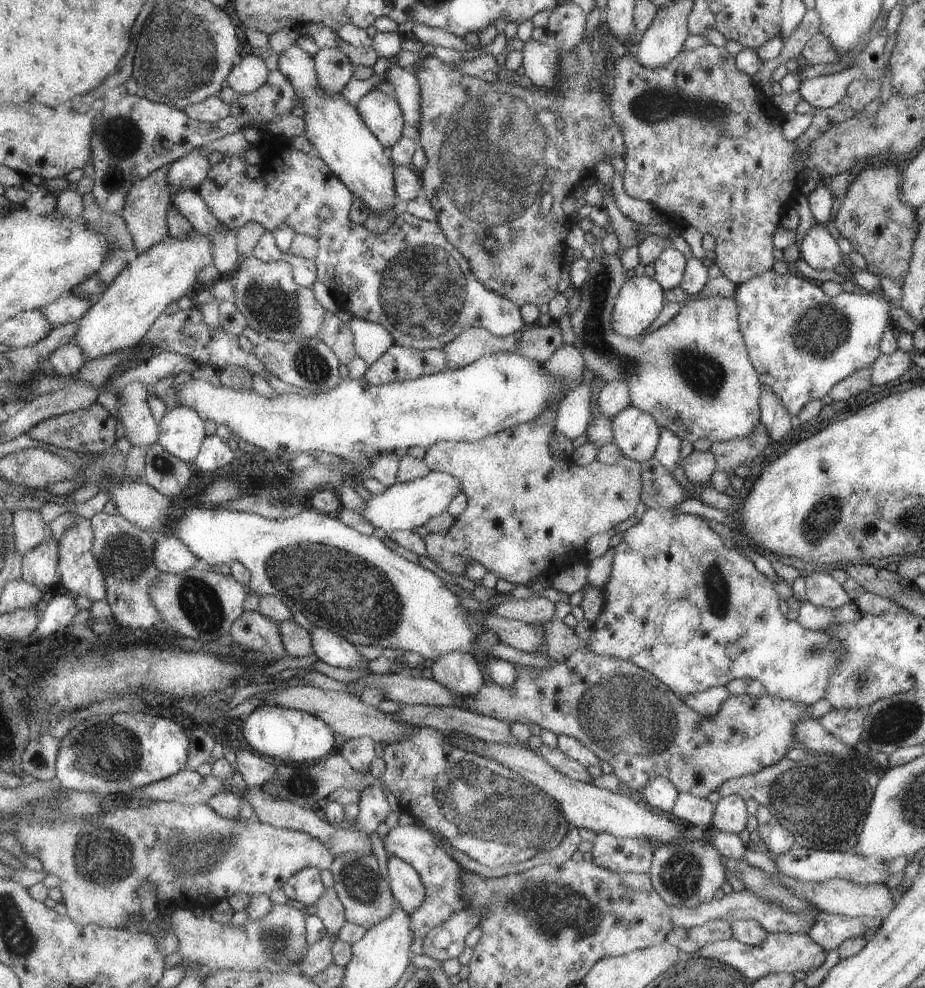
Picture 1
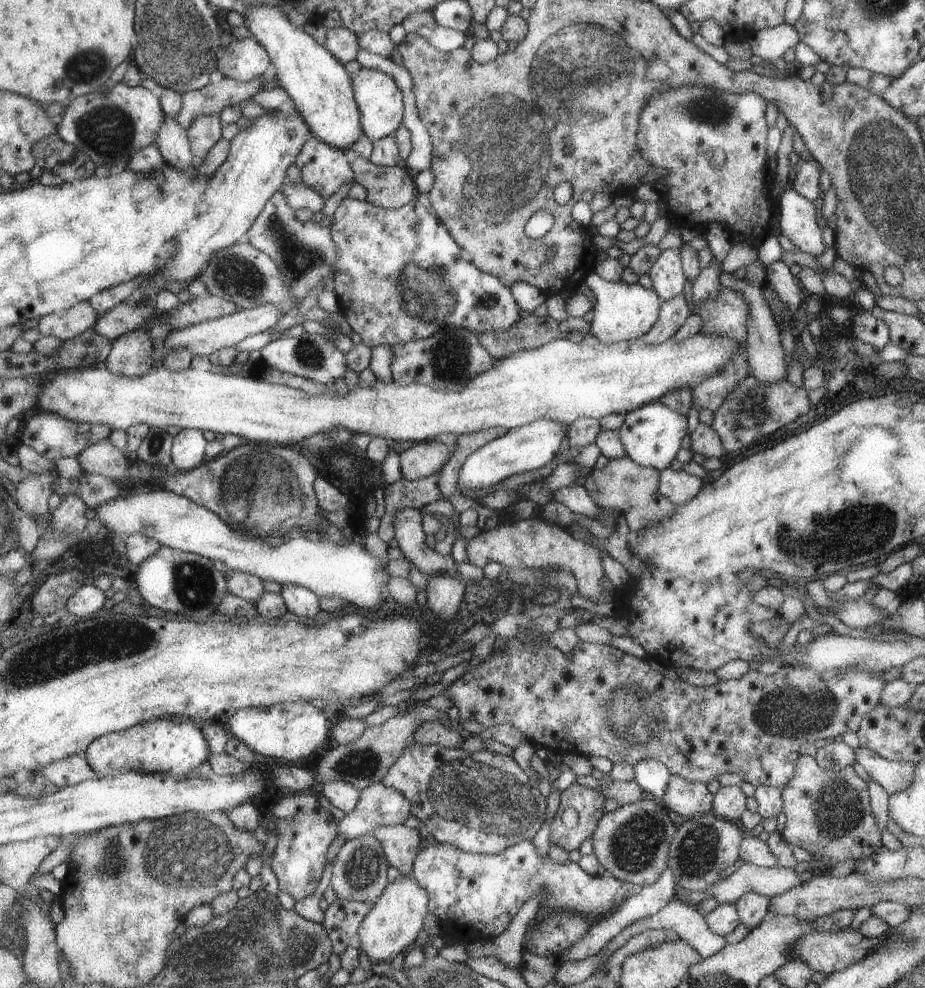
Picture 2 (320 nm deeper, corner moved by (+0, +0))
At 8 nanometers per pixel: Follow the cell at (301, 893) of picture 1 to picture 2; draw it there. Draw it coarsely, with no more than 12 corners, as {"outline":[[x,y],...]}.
{"outline":[[316,791],[272,808],[271,869],[295,902],[314,895],[339,822]]}

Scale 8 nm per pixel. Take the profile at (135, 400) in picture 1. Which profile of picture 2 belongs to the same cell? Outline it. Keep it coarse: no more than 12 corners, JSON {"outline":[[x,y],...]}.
{"outline":[[149,330],[114,342],[106,365],[113,374],[145,376],[154,367]]}

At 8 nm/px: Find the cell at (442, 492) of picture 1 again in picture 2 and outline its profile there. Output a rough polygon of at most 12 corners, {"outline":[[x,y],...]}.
{"outline":[[537,420],[473,452],[458,497],[549,466],[565,425]]}

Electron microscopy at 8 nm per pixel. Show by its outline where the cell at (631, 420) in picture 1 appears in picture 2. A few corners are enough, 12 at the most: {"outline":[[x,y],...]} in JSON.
{"outline":[[655,401],[618,432],[628,458],[667,469],[687,434],[685,416]]}

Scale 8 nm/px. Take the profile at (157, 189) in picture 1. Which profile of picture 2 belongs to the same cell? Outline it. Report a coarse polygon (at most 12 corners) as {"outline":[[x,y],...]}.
{"outline":[[217,77],[183,94],[177,120],[185,130],[201,116],[220,114],[259,94],[265,78]]}

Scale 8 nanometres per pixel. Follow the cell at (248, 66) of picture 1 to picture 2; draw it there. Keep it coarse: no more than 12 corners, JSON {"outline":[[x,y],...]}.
{"outline":[[254,37],[236,39],[219,56],[218,77],[251,82],[271,66]]}

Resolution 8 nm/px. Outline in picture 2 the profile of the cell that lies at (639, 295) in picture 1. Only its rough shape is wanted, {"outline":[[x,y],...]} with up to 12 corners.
{"outline":[[593,272],[590,333],[598,343],[637,340],[658,320],[659,298],[637,283]]}

